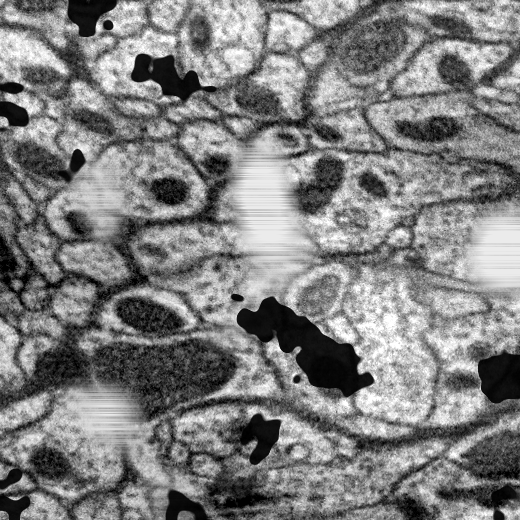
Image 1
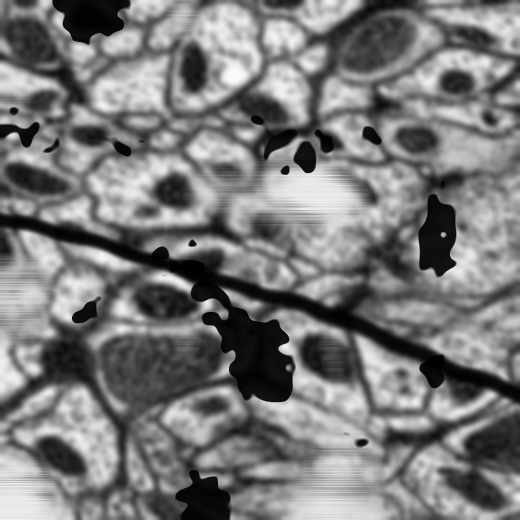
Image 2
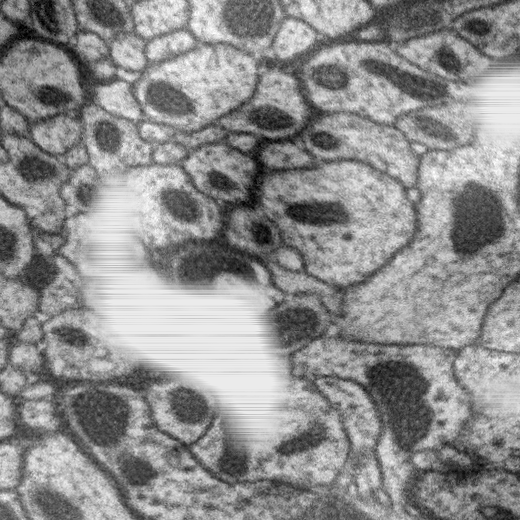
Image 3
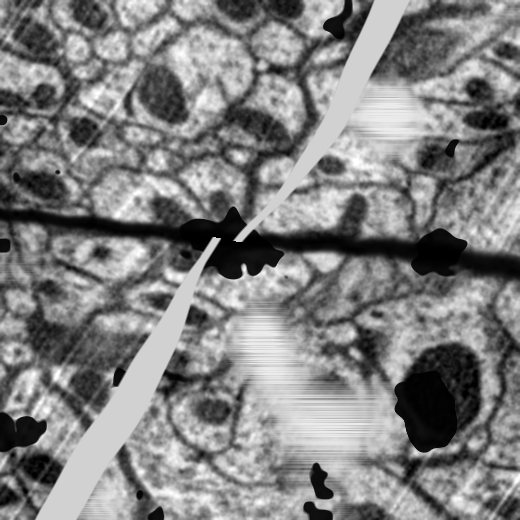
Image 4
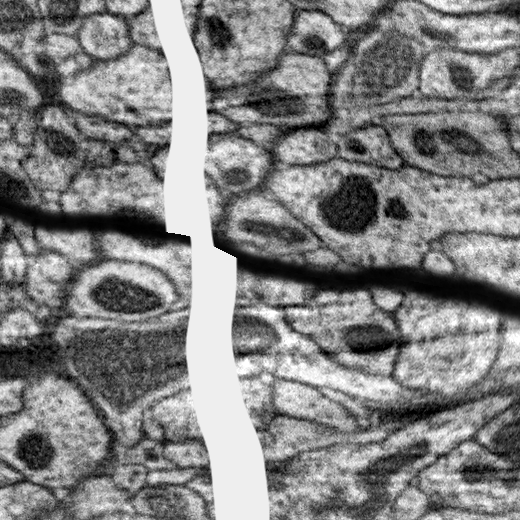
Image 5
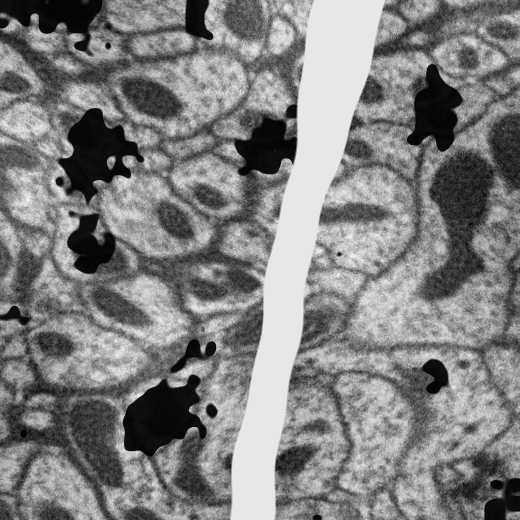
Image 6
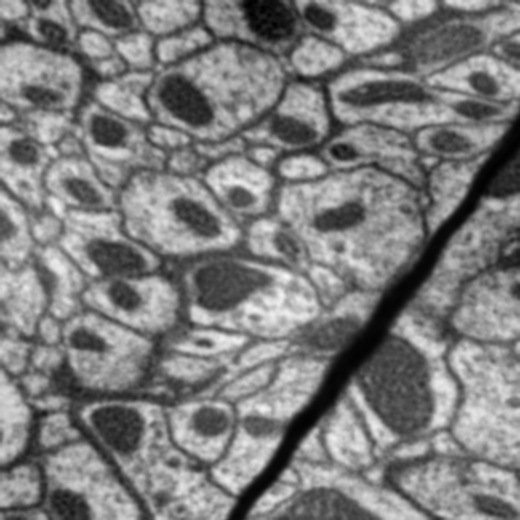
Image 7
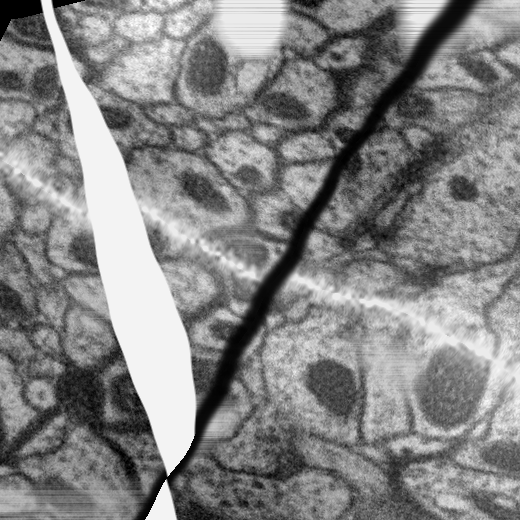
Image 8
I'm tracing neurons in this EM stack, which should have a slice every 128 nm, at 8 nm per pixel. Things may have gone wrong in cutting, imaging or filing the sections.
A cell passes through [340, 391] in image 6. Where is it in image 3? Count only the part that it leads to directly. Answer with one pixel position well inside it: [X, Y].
[361, 422]

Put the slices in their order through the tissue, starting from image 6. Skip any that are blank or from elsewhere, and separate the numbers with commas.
6, 3, 7, 4, 8, 2, 1, 5

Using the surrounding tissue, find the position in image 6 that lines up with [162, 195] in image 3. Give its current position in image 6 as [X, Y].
[146, 201]

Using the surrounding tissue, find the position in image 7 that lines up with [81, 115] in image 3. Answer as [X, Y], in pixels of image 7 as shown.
[79, 116]

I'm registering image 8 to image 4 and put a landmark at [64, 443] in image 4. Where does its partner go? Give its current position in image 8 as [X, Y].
[92, 484]

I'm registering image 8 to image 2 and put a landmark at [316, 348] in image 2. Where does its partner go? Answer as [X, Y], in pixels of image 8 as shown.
[329, 365]

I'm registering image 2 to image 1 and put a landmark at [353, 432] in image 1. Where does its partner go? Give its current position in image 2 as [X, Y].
[369, 411]

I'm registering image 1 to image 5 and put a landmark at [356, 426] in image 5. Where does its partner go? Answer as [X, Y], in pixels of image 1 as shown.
[328, 445]

